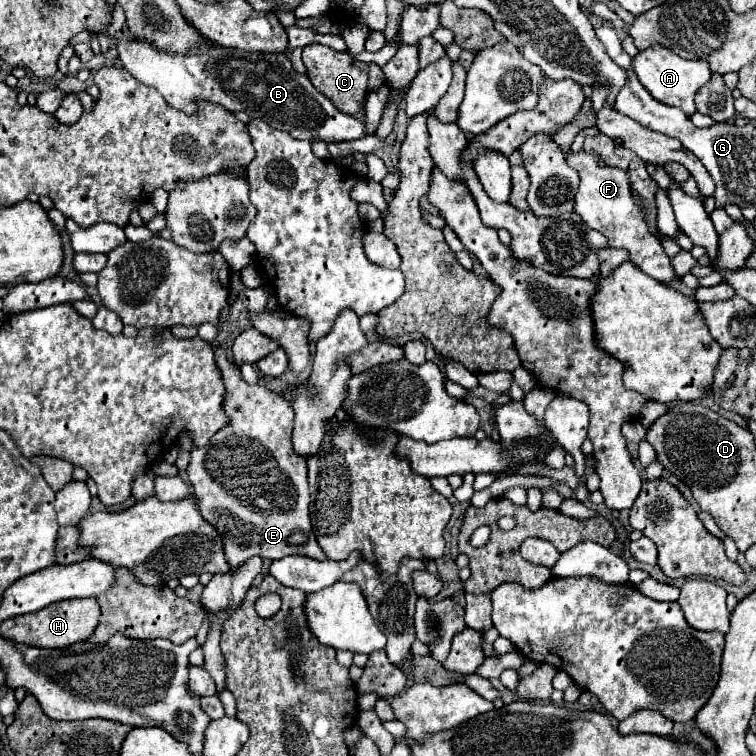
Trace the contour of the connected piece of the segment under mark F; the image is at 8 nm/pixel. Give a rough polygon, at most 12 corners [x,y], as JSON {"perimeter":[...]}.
{"perimeter":[[570,153],[574,211],[664,283],[678,279],[624,169]]}

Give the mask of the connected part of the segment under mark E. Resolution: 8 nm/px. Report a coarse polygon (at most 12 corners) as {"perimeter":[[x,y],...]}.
{"perimeter":[[215,352],[232,423],[188,477],[230,569],[328,559],[294,411]]}

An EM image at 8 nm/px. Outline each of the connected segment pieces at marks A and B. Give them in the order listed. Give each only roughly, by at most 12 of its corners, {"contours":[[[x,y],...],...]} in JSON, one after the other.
{"contours":[[[648,47],[634,71],[660,103],[696,111],[694,95],[710,79],[704,61]],[[134,35],[122,65],[168,105],[246,111],[294,139],[352,141],[288,55],[200,45],[168,55]]]}

